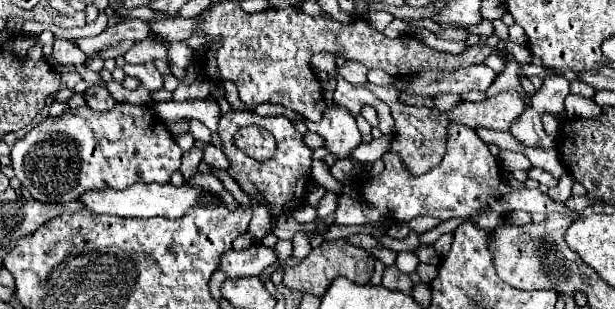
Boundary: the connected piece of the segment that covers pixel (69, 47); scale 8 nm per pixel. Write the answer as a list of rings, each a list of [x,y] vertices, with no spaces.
[[[56,38],[52,56],[54,56],[54,60],[56,60],[58,64],[64,64],[64,66],[84,64],[84,62],[86,62],[86,54],[80,52],[70,40],[62,40],[62,38]]]

